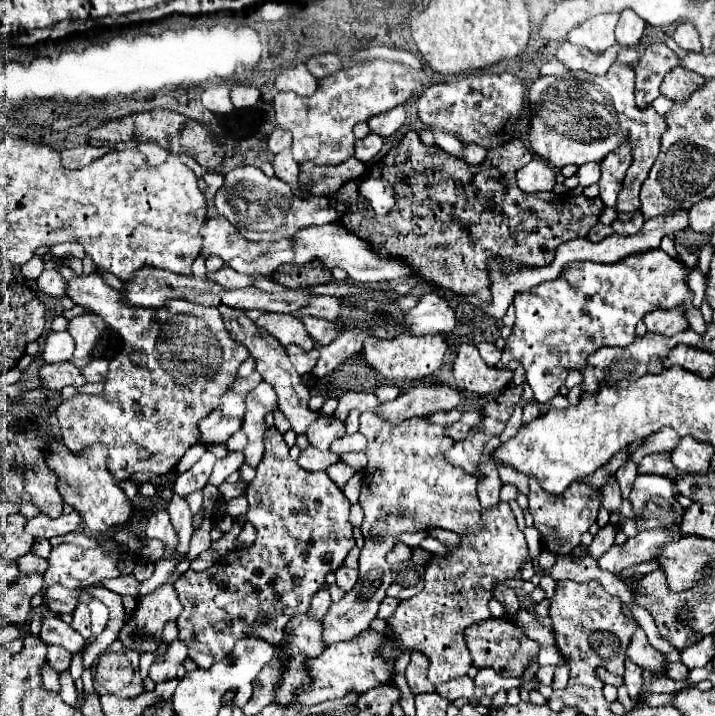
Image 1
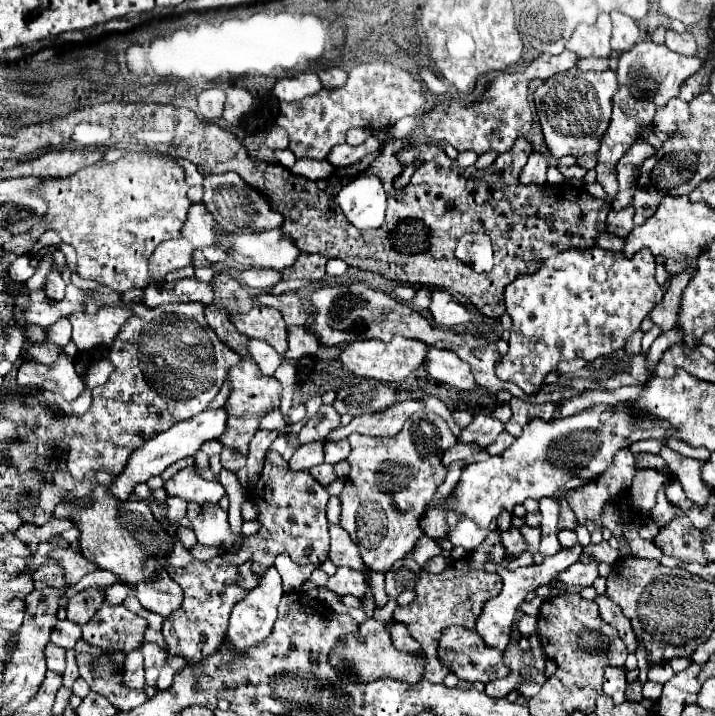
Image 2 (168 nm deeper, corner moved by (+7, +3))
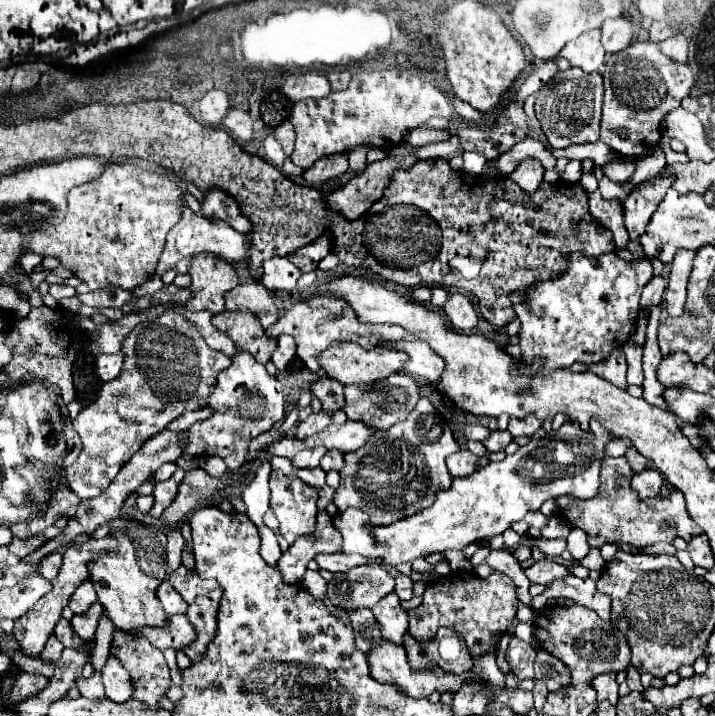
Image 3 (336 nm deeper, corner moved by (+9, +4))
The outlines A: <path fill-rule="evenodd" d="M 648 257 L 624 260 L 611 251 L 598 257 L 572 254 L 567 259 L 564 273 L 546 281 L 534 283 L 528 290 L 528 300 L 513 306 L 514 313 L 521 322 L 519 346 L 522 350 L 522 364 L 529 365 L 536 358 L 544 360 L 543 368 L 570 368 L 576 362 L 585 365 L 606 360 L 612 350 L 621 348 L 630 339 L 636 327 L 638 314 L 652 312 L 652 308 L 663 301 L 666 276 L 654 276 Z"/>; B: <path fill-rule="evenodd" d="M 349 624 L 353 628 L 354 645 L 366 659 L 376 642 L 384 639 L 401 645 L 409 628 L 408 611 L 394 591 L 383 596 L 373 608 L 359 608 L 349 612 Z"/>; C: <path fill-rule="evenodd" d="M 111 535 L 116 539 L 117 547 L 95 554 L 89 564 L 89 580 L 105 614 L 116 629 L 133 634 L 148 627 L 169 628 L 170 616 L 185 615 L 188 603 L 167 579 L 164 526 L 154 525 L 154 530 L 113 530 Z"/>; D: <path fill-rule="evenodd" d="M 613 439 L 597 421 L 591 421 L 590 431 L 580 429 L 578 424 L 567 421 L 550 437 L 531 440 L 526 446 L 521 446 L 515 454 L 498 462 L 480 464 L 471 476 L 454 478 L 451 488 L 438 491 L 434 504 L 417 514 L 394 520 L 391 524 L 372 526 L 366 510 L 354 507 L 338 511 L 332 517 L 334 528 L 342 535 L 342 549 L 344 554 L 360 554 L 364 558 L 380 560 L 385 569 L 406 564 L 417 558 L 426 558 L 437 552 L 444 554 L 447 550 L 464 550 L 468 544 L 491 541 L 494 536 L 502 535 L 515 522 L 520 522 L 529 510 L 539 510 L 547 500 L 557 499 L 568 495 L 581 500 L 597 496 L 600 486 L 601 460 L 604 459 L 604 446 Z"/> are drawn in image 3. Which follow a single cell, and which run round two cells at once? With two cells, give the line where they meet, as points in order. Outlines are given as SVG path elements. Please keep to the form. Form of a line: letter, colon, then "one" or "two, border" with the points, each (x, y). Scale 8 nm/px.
A: two, border (654, 276), (642, 289), (638, 304), (639, 312)
B: two, border (371, 609), (380, 626), (381, 634), (385, 638)
C: two, border (166, 579), (157, 587), (156, 596), (162, 609), (169, 616)
D: one

